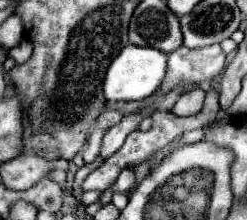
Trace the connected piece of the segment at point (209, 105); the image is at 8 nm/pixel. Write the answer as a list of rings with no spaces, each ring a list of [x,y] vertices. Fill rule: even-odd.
[[[211,90],[206,93],[203,108],[198,115],[180,117],[174,116],[172,112],[166,112],[166,110],[156,110],[156,112],[152,114],[152,120],[154,120],[152,128],[150,128],[148,132],[136,130],[136,132],[128,134],[124,146],[122,146],[118,152],[114,152],[108,160],[104,160],[104,164],[102,164],[100,168],[96,168],[92,174],[88,174],[88,178],[84,180],[82,188],[84,188],[84,190],[106,190],[106,188],[118,178],[118,174],[120,174],[126,166],[130,168],[130,166],[134,166],[134,164],[144,162],[144,160],[150,158],[154,152],[158,152],[160,148],[164,148],[166,144],[170,144],[170,142],[176,140],[178,136],[182,136],[182,132],[186,132],[186,130],[196,130],[201,129],[202,126],[208,126],[208,124],[215,120],[220,109],[219,92],[218,90]]]

